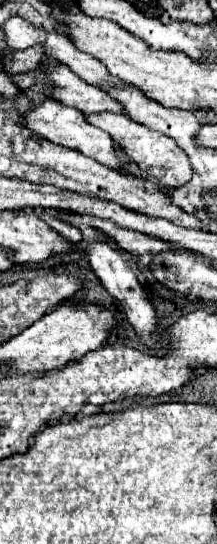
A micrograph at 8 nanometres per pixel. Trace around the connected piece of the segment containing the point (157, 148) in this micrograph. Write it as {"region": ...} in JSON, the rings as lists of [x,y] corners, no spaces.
{"region":[[[102,111],[102,113],[96,113],[96,115],[84,115],[84,119],[106,131],[114,141],[120,141],[124,143],[124,151],[128,153],[128,157],[144,171],[148,173],[150,177],[154,177],[156,181],[160,181],[164,187],[168,189],[174,189],[174,187],[180,187],[184,185],[190,177],[192,177],[192,167],[188,163],[188,159],[184,157],[184,151],[176,145],[174,139],[166,137],[164,133],[158,133],[158,131],[150,131],[148,127],[144,125],[138,125],[138,123],[132,123],[126,115],[122,113],[108,113],[108,111]]]}

